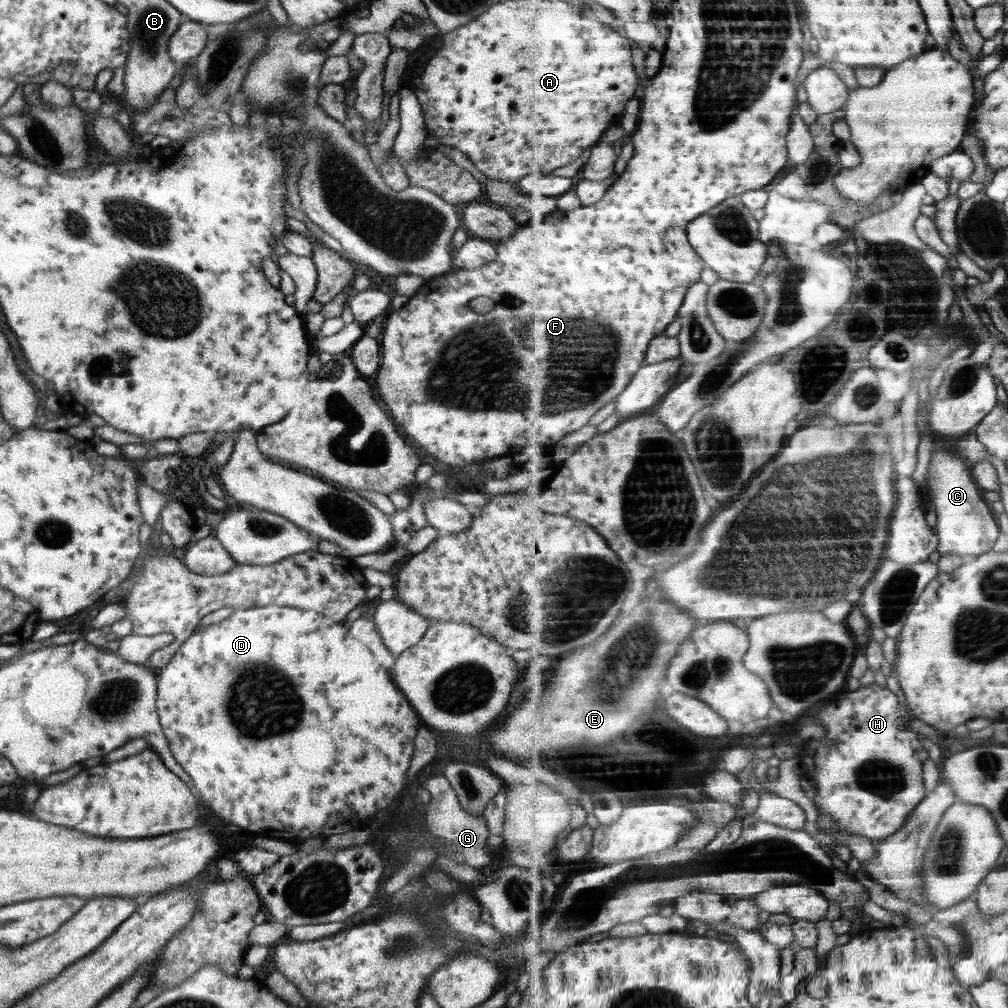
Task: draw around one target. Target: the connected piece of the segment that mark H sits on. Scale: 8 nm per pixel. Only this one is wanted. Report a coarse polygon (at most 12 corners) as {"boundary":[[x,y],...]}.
{"boundary":[[892,690],[816,716],[817,808],[884,842],[928,794],[926,736]]}

